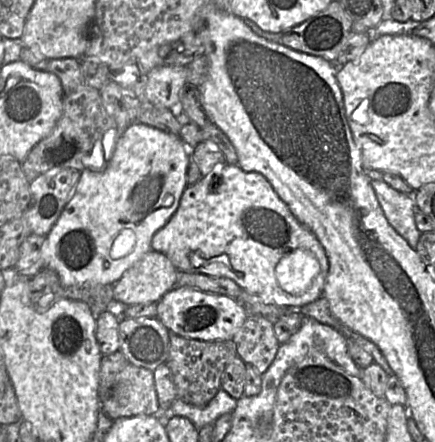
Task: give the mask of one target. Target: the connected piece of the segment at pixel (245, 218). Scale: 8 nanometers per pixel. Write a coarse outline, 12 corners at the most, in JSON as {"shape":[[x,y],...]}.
{"shape":[[225,161],[151,249],[279,307],[320,298],[321,243]]}

